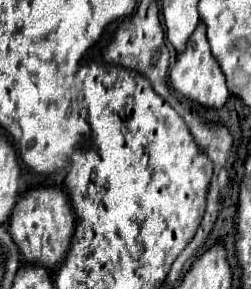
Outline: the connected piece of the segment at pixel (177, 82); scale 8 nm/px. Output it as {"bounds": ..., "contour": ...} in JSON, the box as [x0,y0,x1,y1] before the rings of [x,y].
{"bounds":[171,24,229,110],"contour":[[[199,24],[197,30],[193,32],[187,50],[179,54],[173,70],[171,70],[171,86],[183,94],[187,100],[201,104],[203,108],[211,108],[211,110],[219,110],[223,108],[223,104],[229,98],[229,90],[225,86],[225,74],[221,70],[221,66],[217,64],[217,60],[213,58],[211,50],[209,50],[209,42],[207,42],[207,34],[205,34],[205,26]]]}

